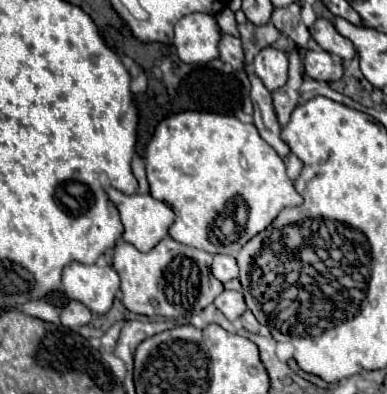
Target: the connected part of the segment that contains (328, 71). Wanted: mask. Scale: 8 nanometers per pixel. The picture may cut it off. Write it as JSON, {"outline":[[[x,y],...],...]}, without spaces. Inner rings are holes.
{"outline":[[[323,49],[307,51],[303,57],[305,73],[315,81],[337,81],[343,75],[343,65],[339,57],[329,55]]]}

